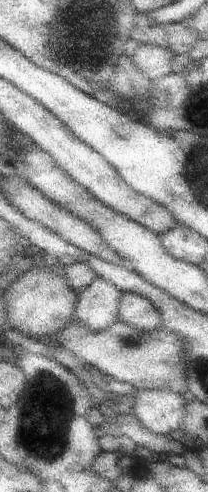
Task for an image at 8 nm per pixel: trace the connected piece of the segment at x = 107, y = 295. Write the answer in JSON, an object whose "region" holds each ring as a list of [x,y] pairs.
{"region":[[[97,277],[78,294],[75,317],[91,332],[104,331],[119,317],[122,294],[113,283]]]}

